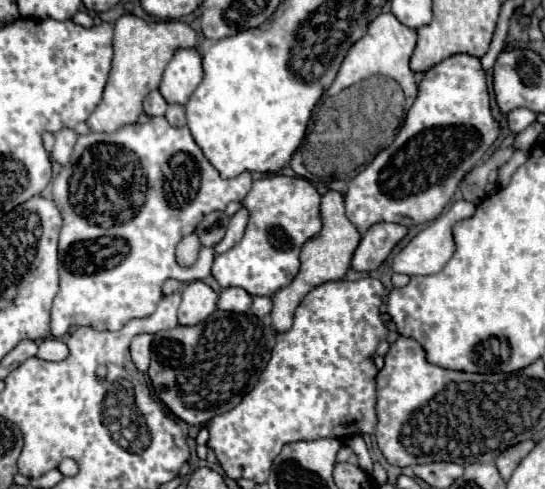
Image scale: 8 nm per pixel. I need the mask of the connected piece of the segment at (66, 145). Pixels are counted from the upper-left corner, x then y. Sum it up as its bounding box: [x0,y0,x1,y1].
[50,128,78,164]

